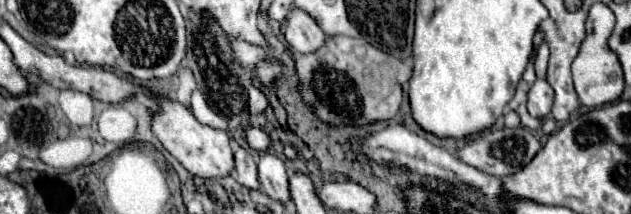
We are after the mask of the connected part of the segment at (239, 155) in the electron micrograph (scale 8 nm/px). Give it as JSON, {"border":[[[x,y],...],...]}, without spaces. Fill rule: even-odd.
{"border":[[[234,146],[234,168],[236,168],[236,180],[252,190],[260,188],[258,182],[258,174],[256,174],[256,162],[252,160],[252,156],[242,148],[242,146]]]}

